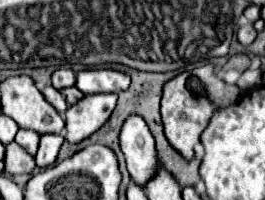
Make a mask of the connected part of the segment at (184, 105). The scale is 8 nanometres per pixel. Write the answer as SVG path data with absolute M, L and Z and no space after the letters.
M204 64L192 72L182 72L176 78L172 78L164 86L162 96L162 122L164 122L164 134L172 148L180 152L186 160L194 158L194 146L200 142L202 132L206 130L210 118L216 110L228 108L236 104L242 96L242 90L238 86L230 86L224 80L220 80L214 74L212 64Z

